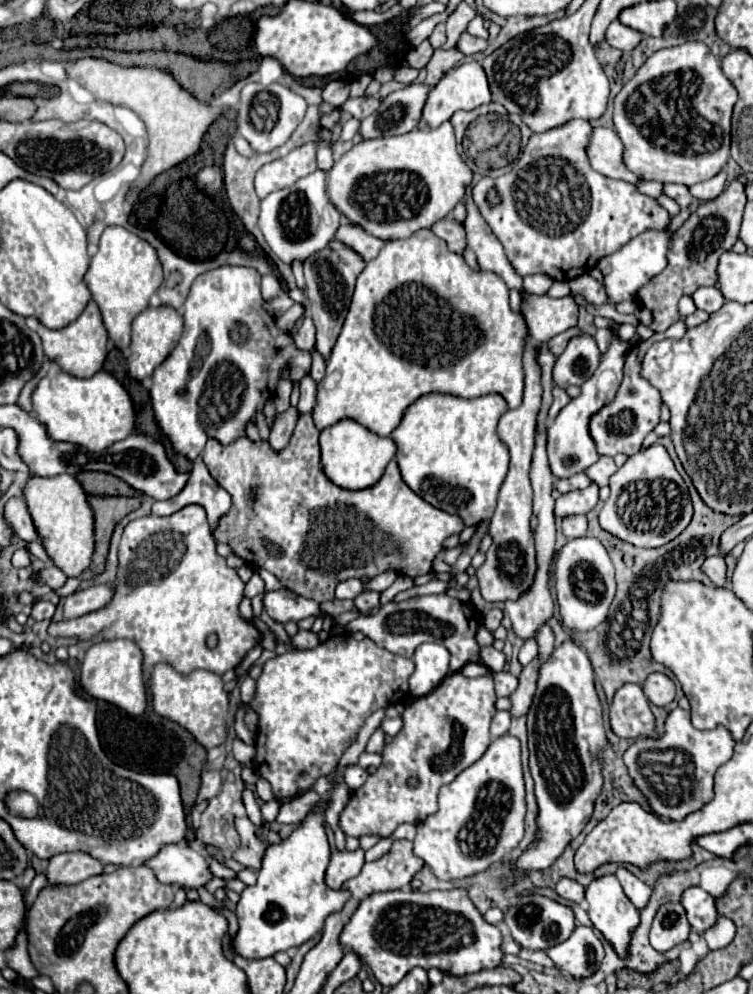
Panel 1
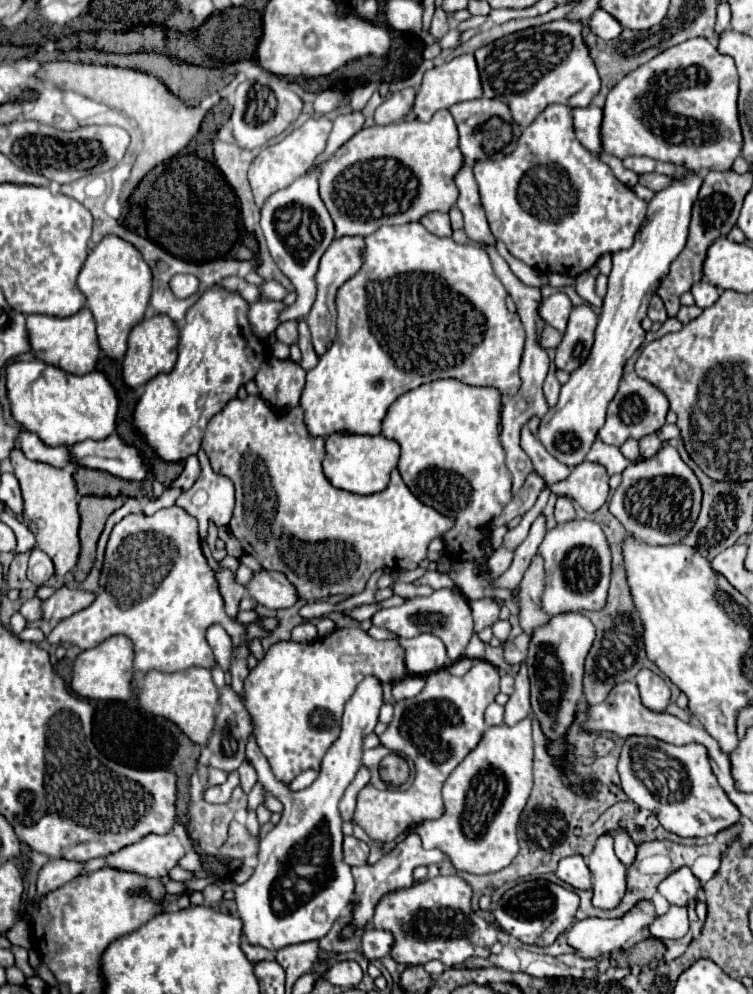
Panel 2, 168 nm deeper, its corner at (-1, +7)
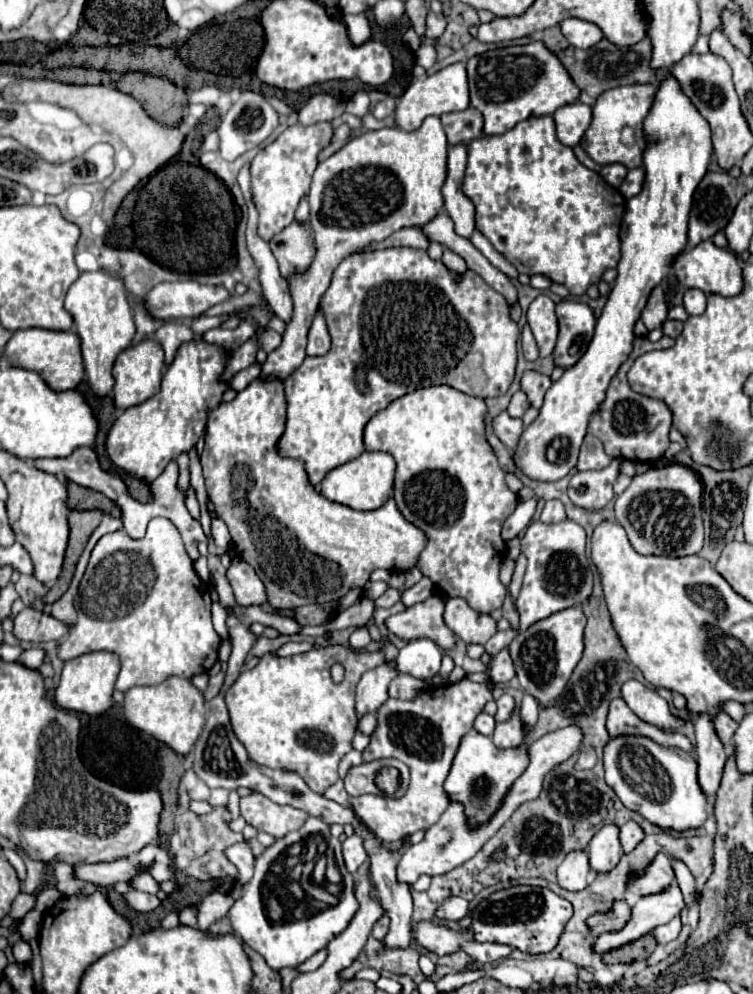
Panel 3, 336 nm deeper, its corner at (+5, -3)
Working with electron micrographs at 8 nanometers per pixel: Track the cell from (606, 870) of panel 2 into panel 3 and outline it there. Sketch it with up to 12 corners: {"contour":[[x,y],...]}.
{"contour":[[605,824],[589,842],[595,872],[617,866],[619,826]]}

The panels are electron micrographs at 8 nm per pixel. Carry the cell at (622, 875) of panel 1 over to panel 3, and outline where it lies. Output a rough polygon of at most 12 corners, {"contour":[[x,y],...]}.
{"contour":[[635,820],[621,826],[623,852],[631,852],[645,832]]}

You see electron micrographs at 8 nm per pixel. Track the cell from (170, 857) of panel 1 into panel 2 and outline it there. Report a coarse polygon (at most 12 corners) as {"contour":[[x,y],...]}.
{"contour":[[151,834],[107,856],[117,870],[163,878],[185,848]]}

